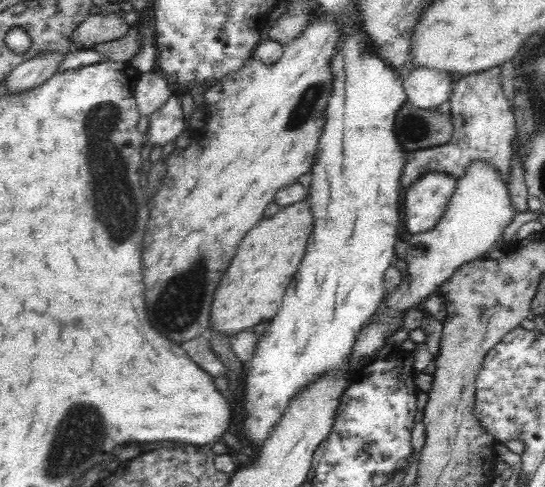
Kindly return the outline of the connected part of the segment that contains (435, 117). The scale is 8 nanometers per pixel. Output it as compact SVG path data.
M408 100L394 115L394 135L407 153L448 143L453 136L451 116L438 108L414 107Z

